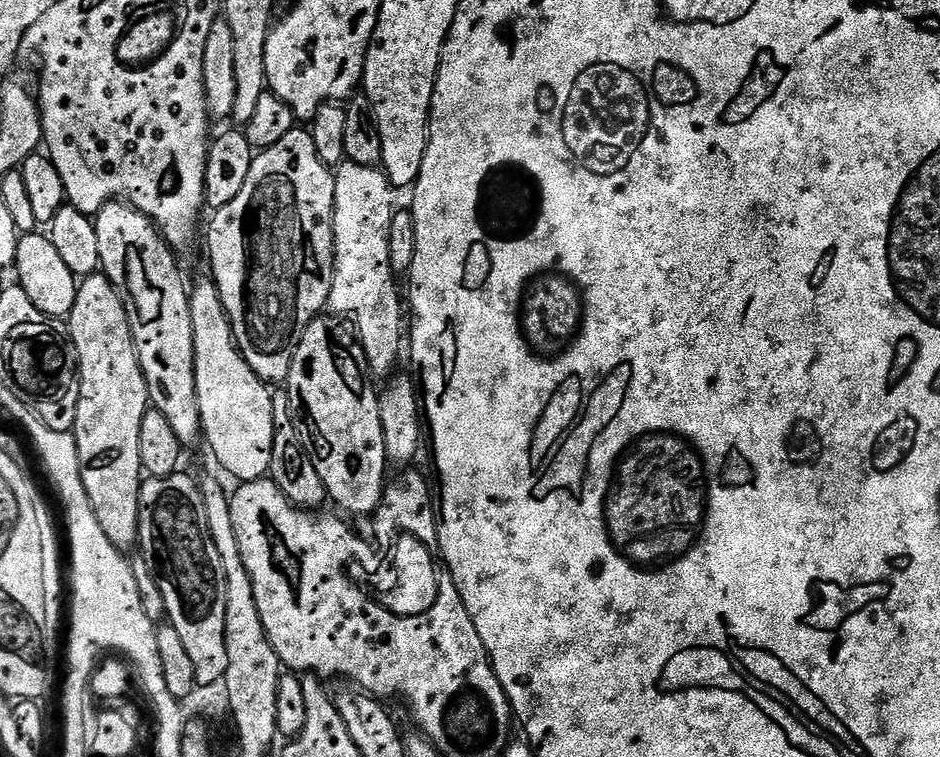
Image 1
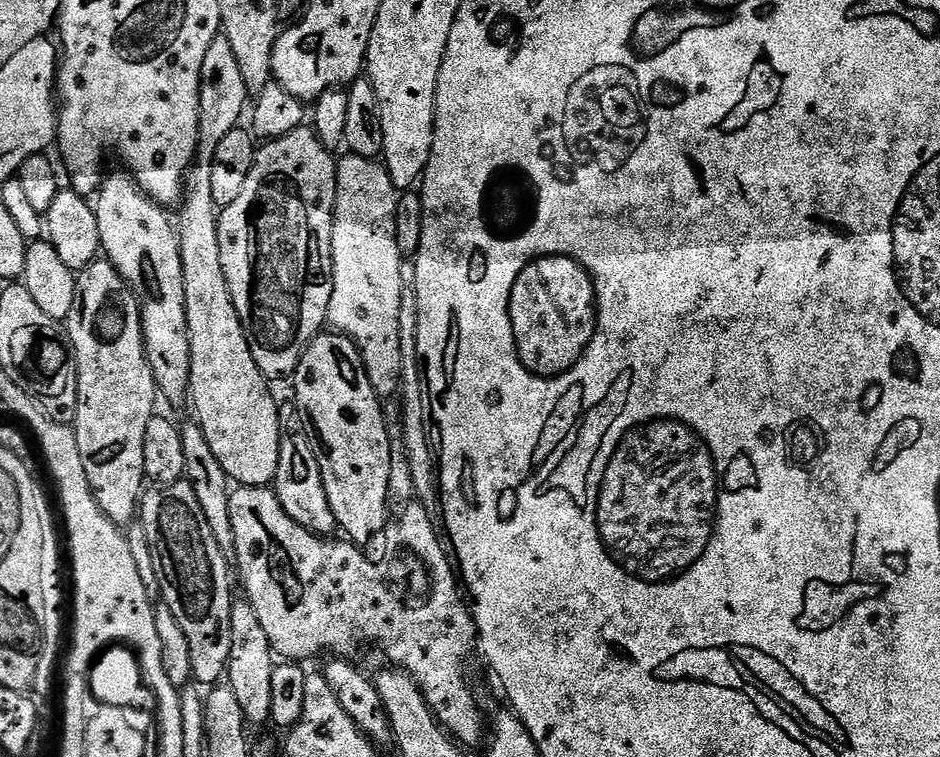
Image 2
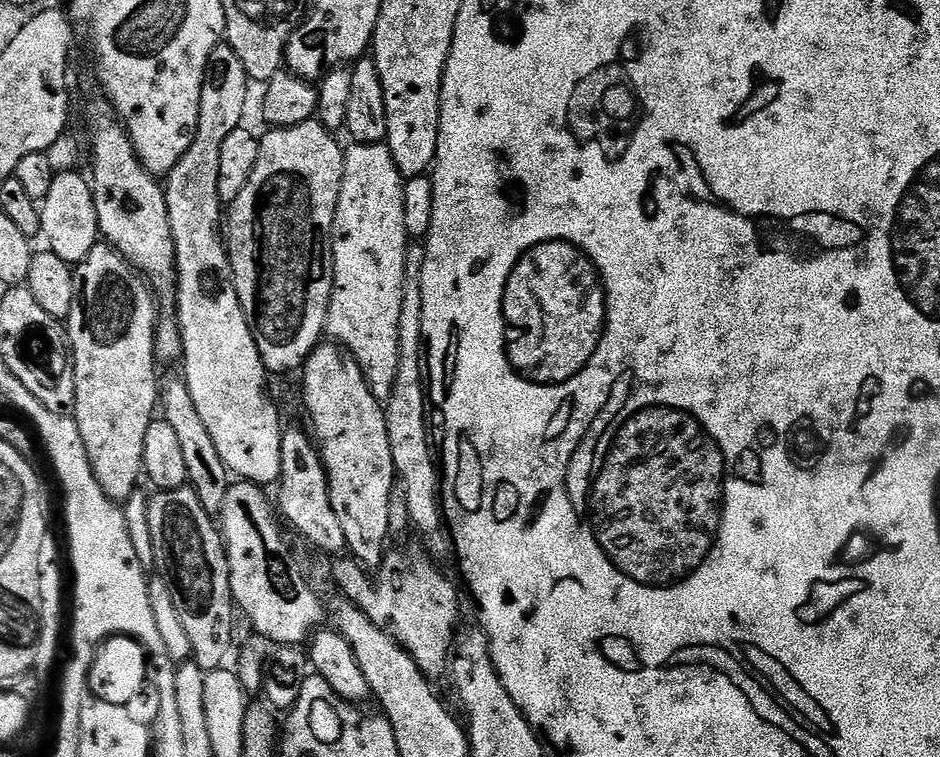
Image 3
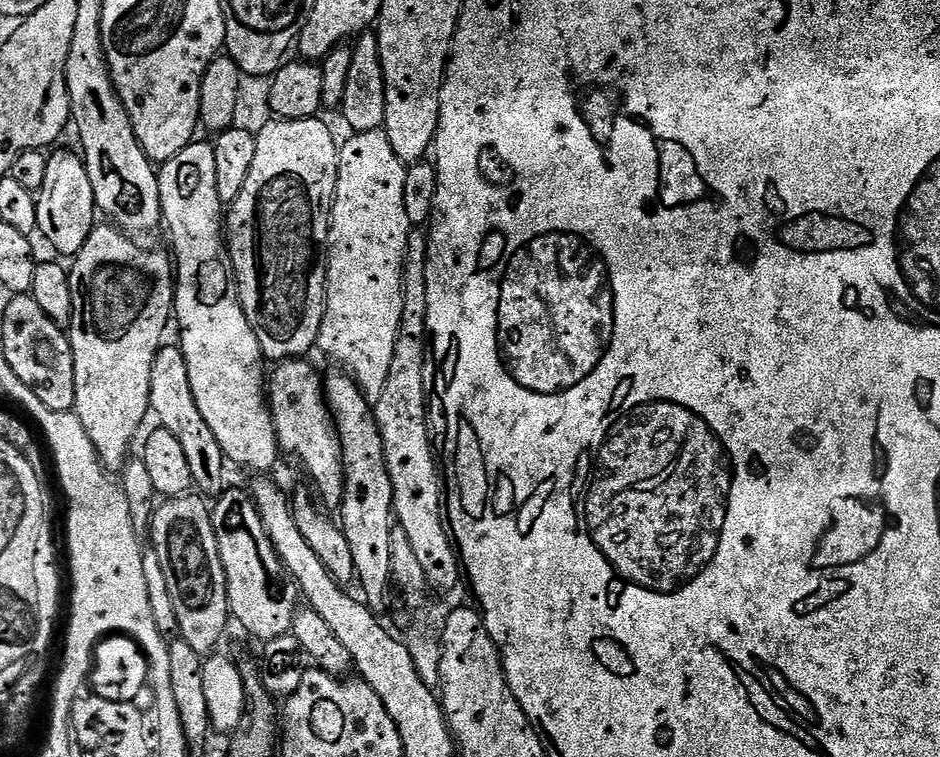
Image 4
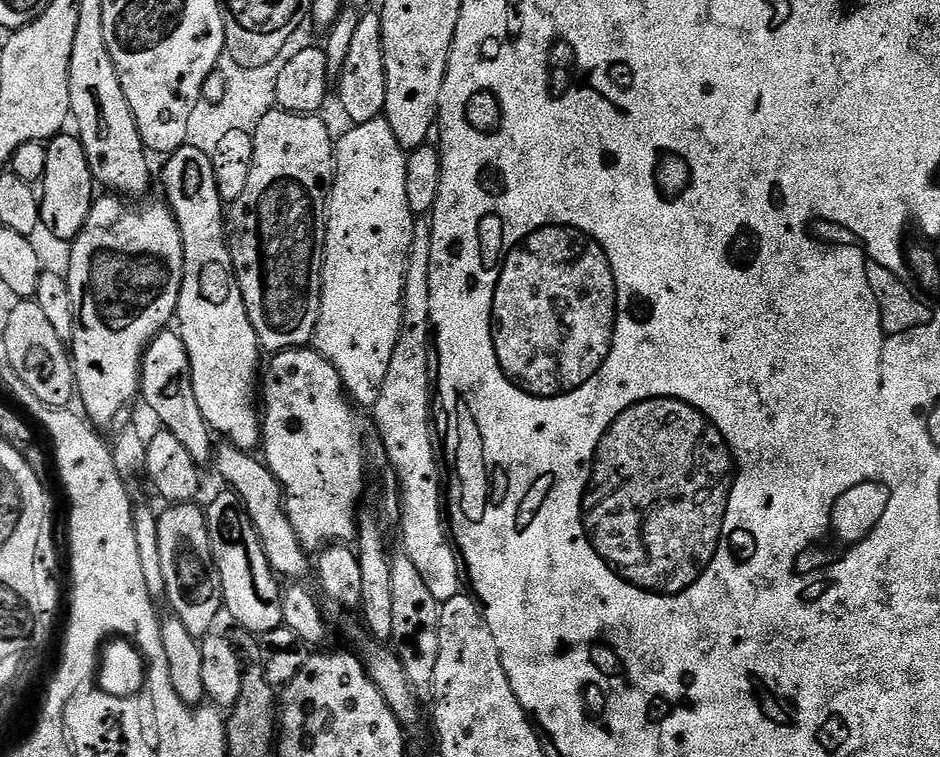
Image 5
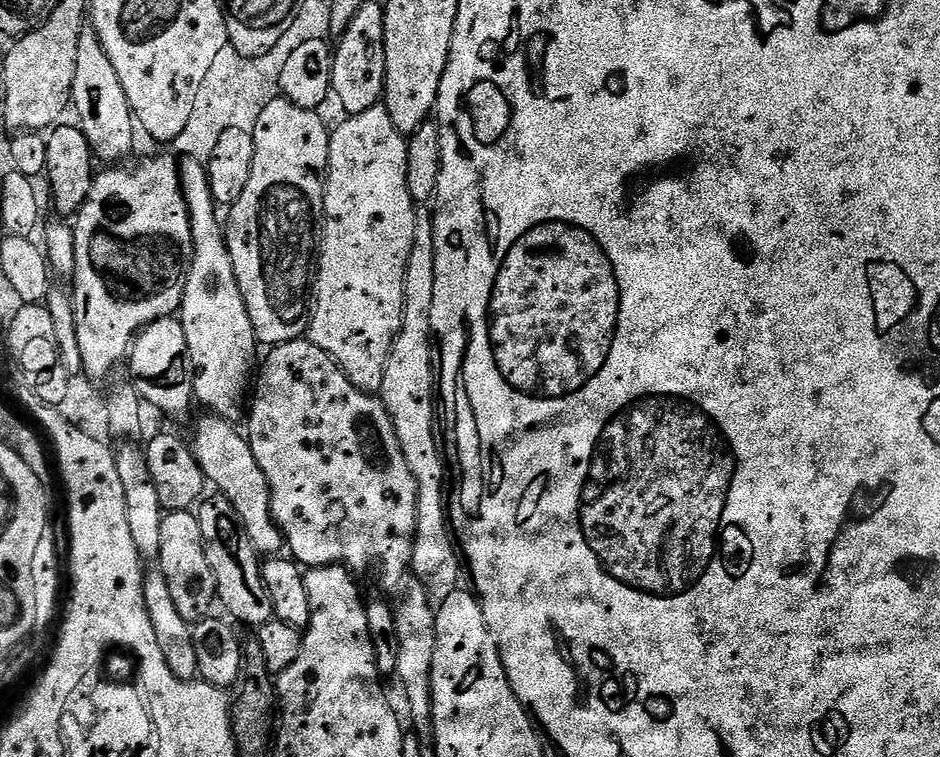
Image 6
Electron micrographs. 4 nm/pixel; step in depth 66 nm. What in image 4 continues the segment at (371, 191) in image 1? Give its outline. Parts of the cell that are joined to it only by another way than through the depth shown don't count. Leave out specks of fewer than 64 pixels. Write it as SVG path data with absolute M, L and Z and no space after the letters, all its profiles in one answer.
M383 130L378 132L357 132L349 135L349 140L339 145L340 165L338 166L338 182L336 197L332 203L332 220L328 224L328 243L326 259L328 261L328 291L324 293L324 317L320 333L316 339L316 348L324 351L332 360L337 360L339 367L355 380L368 403L375 405L382 398L382 390L386 390L386 378L390 378L390 365L394 362L394 346L398 342L398 330L402 322L402 282L404 281L404 257L408 254L408 236L414 231L410 218L406 218L406 205L403 192L406 187L407 167L394 154L394 146L390 146L390 138Z

